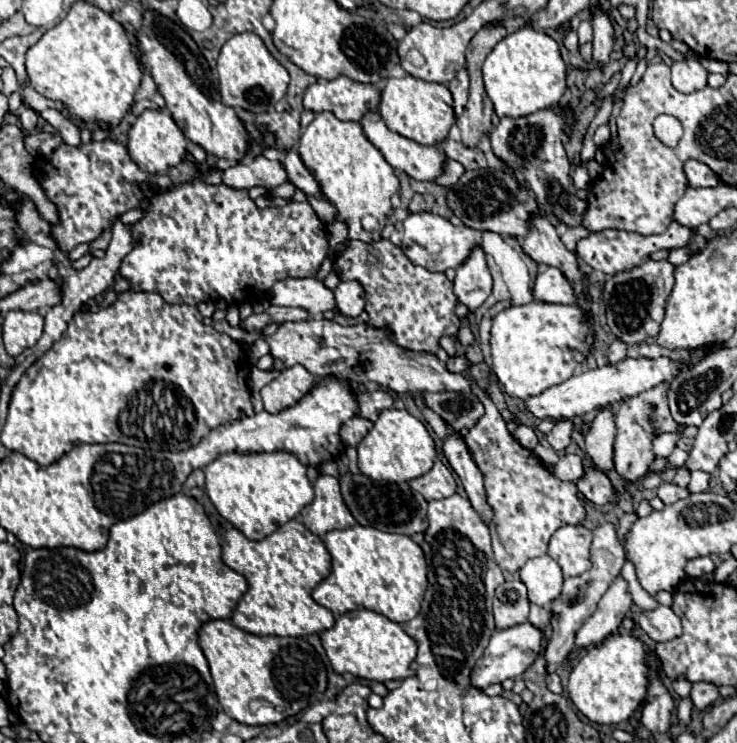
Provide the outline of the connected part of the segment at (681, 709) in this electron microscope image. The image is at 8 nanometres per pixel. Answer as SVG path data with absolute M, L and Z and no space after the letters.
M683 697L681 703L679 703L679 707L677 707L677 715L679 715L679 721L683 725L687 725L691 721L691 707L693 707L691 697Z

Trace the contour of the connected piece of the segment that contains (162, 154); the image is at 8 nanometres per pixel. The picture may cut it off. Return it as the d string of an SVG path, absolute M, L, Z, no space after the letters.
M147 109L143 111L135 125L129 129L129 141L127 141L127 151L129 151L129 157L137 163L137 167L145 173L151 173L151 175L165 175L169 167L177 165L185 153L187 153L187 139L183 135L183 131L175 125L173 117L165 111L159 111L159 109Z

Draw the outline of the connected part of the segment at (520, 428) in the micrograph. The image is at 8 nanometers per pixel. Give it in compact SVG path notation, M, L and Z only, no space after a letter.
M515 419L515 423L517 423L517 427L515 427L515 431L513 431L513 437L515 437L525 449L535 449L535 445L537 445L537 435L535 435L535 431L529 429L527 425L523 425L519 419Z

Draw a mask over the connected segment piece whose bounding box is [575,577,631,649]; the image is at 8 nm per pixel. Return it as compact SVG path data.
M617 577L601 597L595 613L577 631L575 647L585 649L593 643L603 641L621 625L629 607L631 607L631 595L627 591L627 581L623 577Z

